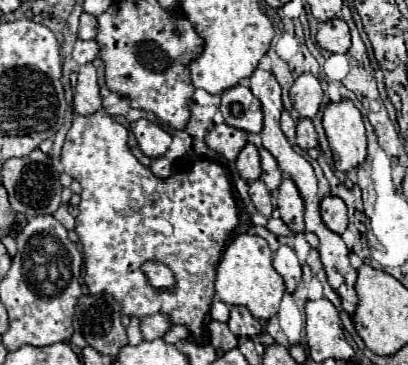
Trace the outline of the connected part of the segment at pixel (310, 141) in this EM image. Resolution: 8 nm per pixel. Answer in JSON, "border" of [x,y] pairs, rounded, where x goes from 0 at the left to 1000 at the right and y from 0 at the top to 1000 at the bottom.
{"border":[[[730,326],[730,337],[725,337],[725,392],[745,414],[779,397],[779,370],[775,370],[760,326]]]}

